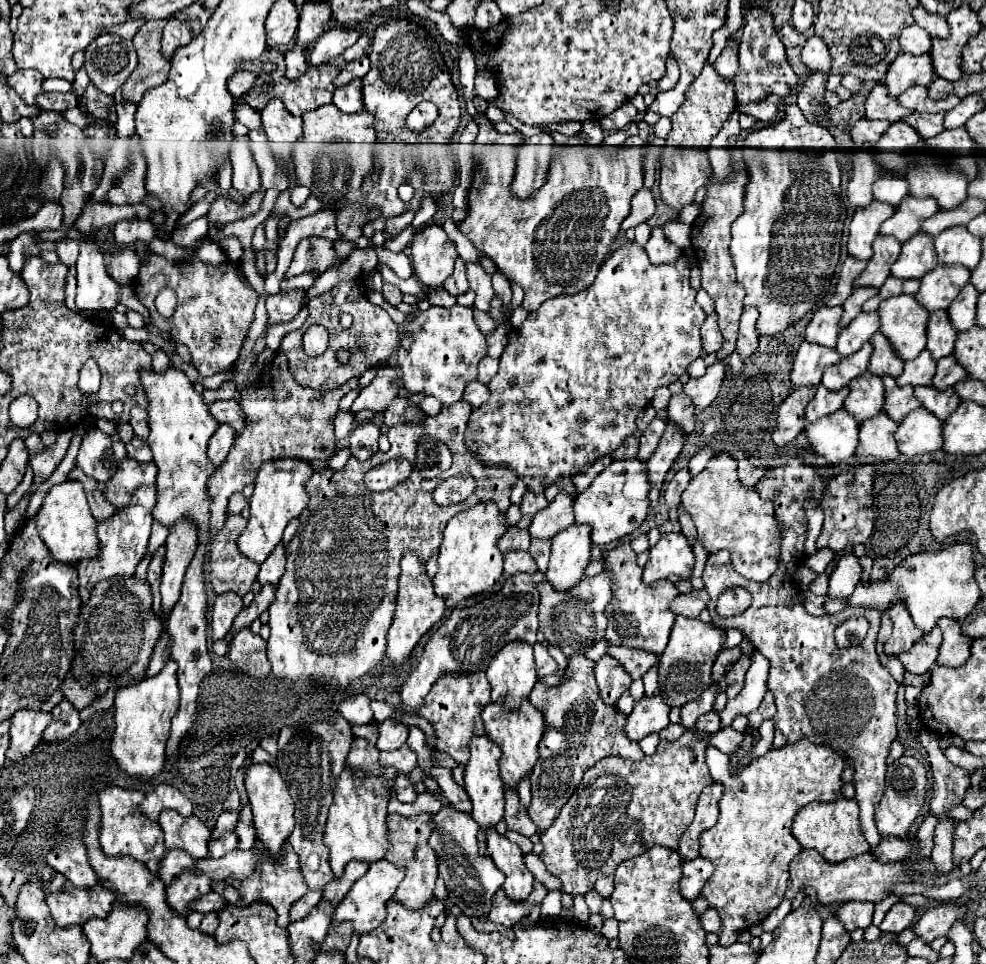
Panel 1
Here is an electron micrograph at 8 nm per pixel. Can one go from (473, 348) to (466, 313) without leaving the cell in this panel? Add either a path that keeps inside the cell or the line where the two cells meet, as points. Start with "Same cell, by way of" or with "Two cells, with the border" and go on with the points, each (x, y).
Same cell, by way of (472, 331)

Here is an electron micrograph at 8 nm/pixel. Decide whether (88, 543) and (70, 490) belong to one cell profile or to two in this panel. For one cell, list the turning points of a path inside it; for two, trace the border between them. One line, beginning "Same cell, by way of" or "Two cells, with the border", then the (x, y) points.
Same cell, by way of (78, 541)

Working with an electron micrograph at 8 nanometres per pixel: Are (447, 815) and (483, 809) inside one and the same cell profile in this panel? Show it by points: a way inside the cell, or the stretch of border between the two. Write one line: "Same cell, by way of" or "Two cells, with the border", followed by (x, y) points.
Two cells, with the border (471, 813), (473, 821), (476, 821), (480, 827), (477, 835), (478, 852), (482, 856), (487, 855)

